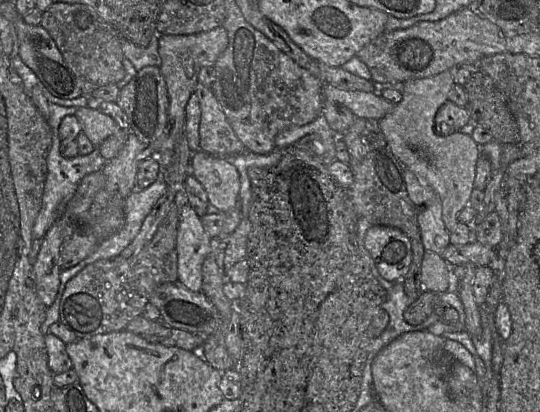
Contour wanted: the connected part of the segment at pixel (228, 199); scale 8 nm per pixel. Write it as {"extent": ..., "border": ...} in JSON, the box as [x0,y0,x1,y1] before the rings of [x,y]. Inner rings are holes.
{"extent":[190,150,240,213],"border":[[[202,150],[193,152],[190,174],[203,186],[209,204],[221,213],[238,206],[240,176],[227,158],[215,157]]]}

